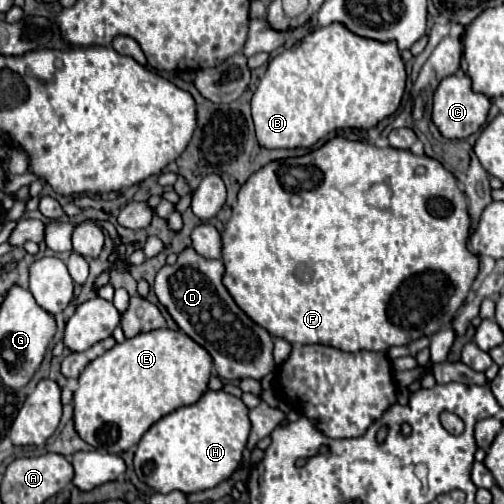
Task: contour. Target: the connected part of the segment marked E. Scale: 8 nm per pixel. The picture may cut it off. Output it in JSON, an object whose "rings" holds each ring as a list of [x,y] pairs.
{"rings":[[[156,329],[148,333],[140,333],[124,343],[112,347],[98,359],[86,365],[86,369],[78,377],[78,391],[74,393],[74,425],[78,435],[90,443],[94,449],[118,455],[120,451],[130,449],[140,441],[140,437],[164,415],[196,403],[208,389],[208,381],[212,375],[212,357],[210,353],[192,341],[182,331],[172,329]]]}

